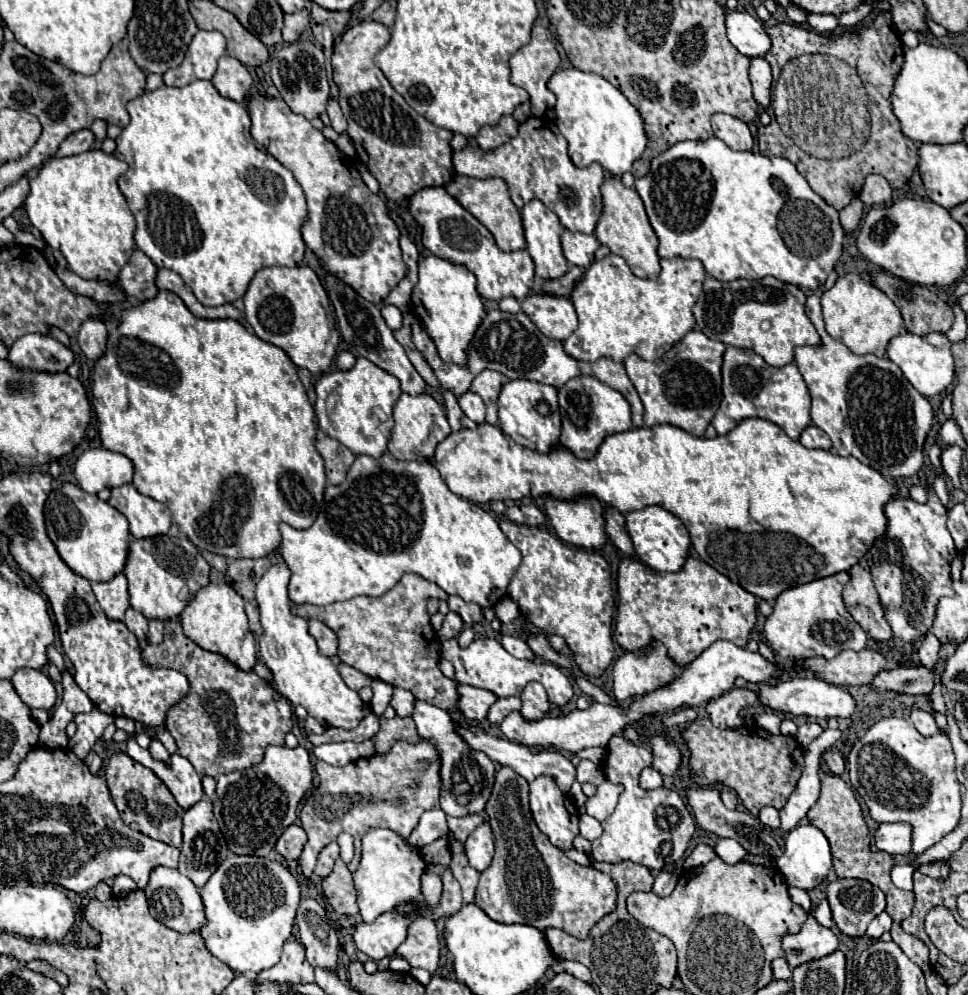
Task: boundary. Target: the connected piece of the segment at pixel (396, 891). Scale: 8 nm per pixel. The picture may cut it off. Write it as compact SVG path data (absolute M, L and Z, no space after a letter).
M369 830L363 838L363 858L353 874L357 888L357 904L363 922L373 922L379 914L399 908L407 902L423 902L421 896L421 872L427 864L421 860L419 850L413 848L405 838L389 830Z

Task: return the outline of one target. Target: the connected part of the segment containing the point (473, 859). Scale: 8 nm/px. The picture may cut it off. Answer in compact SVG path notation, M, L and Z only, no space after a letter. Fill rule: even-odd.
M483 822L465 842L469 865L479 872L489 868L493 858L493 832L487 822Z

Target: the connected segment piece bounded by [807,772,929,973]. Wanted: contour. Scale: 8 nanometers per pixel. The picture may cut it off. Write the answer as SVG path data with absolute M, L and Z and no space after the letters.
M821 772L821 796L815 802L815 806L809 810L807 818L831 842L833 868L835 868L835 874L839 878L873 880L873 884L883 890L883 894L887 896L887 908L885 910L893 918L893 928L891 928L893 942L897 942L899 948L905 952L908 958L915 964L919 964L925 973L927 964L929 964L927 962L927 948L925 948L925 944L921 940L917 940L915 936L909 936L907 932L903 932L901 926L899 926L899 922L905 916L909 916L909 912L913 910L915 896L913 896L913 892L905 892L905 890L899 890L899 888L893 886L891 876L889 876L891 868L893 868L893 858L887 852L871 850L871 846L869 846L869 830L867 830L867 824L865 824L863 814L861 814L861 806L859 806L857 798L855 798L855 792L851 790L851 786L843 778L839 778L839 776L833 776L833 774L827 776L825 772Z

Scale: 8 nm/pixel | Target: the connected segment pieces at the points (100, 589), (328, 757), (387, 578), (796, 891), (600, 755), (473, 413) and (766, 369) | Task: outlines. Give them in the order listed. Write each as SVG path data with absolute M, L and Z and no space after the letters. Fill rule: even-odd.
M117 574L111 582L95 582L93 592L97 602L101 604L103 612L109 620L121 620L125 610L129 608L129 594L127 594L127 578Z
M373 740L365 742L339 742L339 744L321 744L313 748L317 760L323 760L331 766L345 766L357 758L369 758L373 754Z
M385 452L385 456L381 456L381 460L373 460L371 456L357 456L355 464L351 466L351 470L349 470L349 474L345 478L345 482L339 484L339 486L327 486L323 508L321 508L321 512L319 512L319 516L317 516L317 520L313 522L311 528L307 528L307 530L295 530L289 524L281 524L279 532L283 536L281 556L283 556L285 564L291 570L289 598L291 598L291 602L295 606L301 606L301 604L327 606L327 604L333 604L333 602L339 602L339 600L349 600L353 596L383 596L405 574L419 574L425 580L431 580L437 586L441 586L449 596L459 596L465 602L475 602L479 606L495 606L507 594L507 586L509 586L515 570L521 564L521 552L507 540L507 536L501 532L497 520L491 514L487 514L483 508L479 508L477 504L473 504L473 502L469 502L465 498L455 496L445 486L445 482L441 480L441 474L437 472L437 468L433 468L431 462L401 462L401 460L397 460L389 452Z
M791 888L791 890L789 890L789 896L791 896L791 900L793 900L795 904L801 904L801 908L811 910L811 902L809 902L809 896L807 896L805 890L801 890L801 888Z
M593 746L593 748L585 748L585 750L581 750L579 754L573 754L571 762L577 764L579 760L587 758L587 760L591 760L591 762L595 762L595 764L601 764L601 762L605 760L605 754L607 754L607 748L603 748L603 746Z
M465 392L463 398L459 400L459 406L463 408L465 416L471 418L473 422L477 422L477 424L483 424L485 422L485 404L483 404L483 400L481 400L479 394Z
M727 346L723 354L723 402L713 418L713 426L719 436L731 432L745 418L763 418L777 424L791 440L797 440L801 432L811 424L809 390L795 364L773 368L753 350Z

